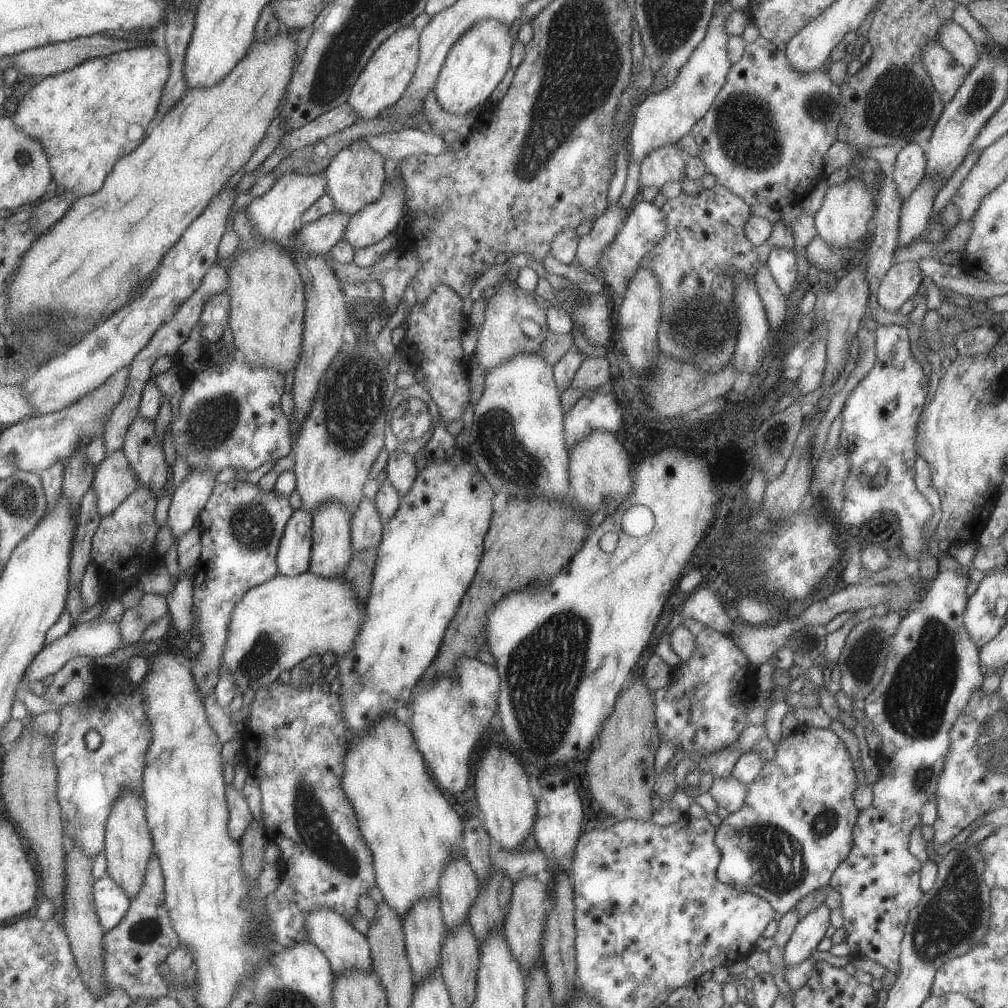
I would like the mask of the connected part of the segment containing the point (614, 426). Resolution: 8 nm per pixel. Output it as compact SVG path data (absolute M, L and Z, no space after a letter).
M585 391L571 410L564 411L563 436L566 448L573 446L593 430L607 430L616 434L623 426L621 416L623 412L612 393Z

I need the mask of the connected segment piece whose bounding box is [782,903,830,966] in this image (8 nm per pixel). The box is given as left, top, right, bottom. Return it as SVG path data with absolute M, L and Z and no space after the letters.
M824 903L805 914L795 925L793 934L782 946L785 966L795 966L817 948L817 944L830 925L830 909Z

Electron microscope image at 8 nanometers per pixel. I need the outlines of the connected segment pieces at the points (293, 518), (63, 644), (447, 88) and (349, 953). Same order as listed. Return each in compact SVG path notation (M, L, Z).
M300 507L287 519L276 552L278 574L293 577L309 568L312 524L311 515Z
M91 619L90 621L71 625L68 632L61 637L55 639L51 643L43 646L37 656L29 662L27 670L23 672L23 678L19 680L20 688L27 687L28 682L37 682L43 680L45 676L55 674L73 656L89 656L89 658L97 658L97 656L105 656L105 654L113 654L121 646L121 634L117 632L117 624L115 622L107 622L107 620Z
M483 18L463 32L449 48L434 86L436 102L449 114L469 116L469 112L489 98L509 68L509 54L514 41L507 26L495 18Z
M315 908L305 916L305 932L308 940L313 943L323 956L329 961L332 973L341 976L343 972L349 972L351 968L361 968L363 972L371 972L372 960L369 944L365 935L360 934L351 923L337 912L329 908Z

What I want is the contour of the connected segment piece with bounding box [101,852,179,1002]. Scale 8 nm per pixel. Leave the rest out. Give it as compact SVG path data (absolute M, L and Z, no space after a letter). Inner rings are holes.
M151 852L145 864L145 876L143 876L143 884L139 892L130 899L129 908L119 924L104 932L101 938L103 980L105 980L105 988L108 992L111 992L113 988L121 988L132 1002L139 998L154 1001L159 997L169 995L157 966L177 948L179 940L177 934L173 932L173 924L169 920L163 897L163 874L161 874L155 852Z

